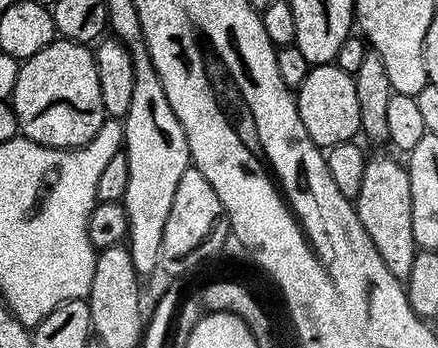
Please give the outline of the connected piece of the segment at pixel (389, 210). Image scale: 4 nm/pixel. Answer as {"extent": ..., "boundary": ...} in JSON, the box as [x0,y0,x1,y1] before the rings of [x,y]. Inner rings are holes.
{"extent":[357,153,417,280],"boundary":[[[372,153],[365,164],[365,181],[361,184],[357,209],[365,232],[369,232],[369,240],[373,240],[381,260],[385,260],[385,268],[389,268],[395,278],[406,280],[417,253],[413,236],[411,176],[408,167],[402,166],[397,159],[390,158],[387,154]]]}

